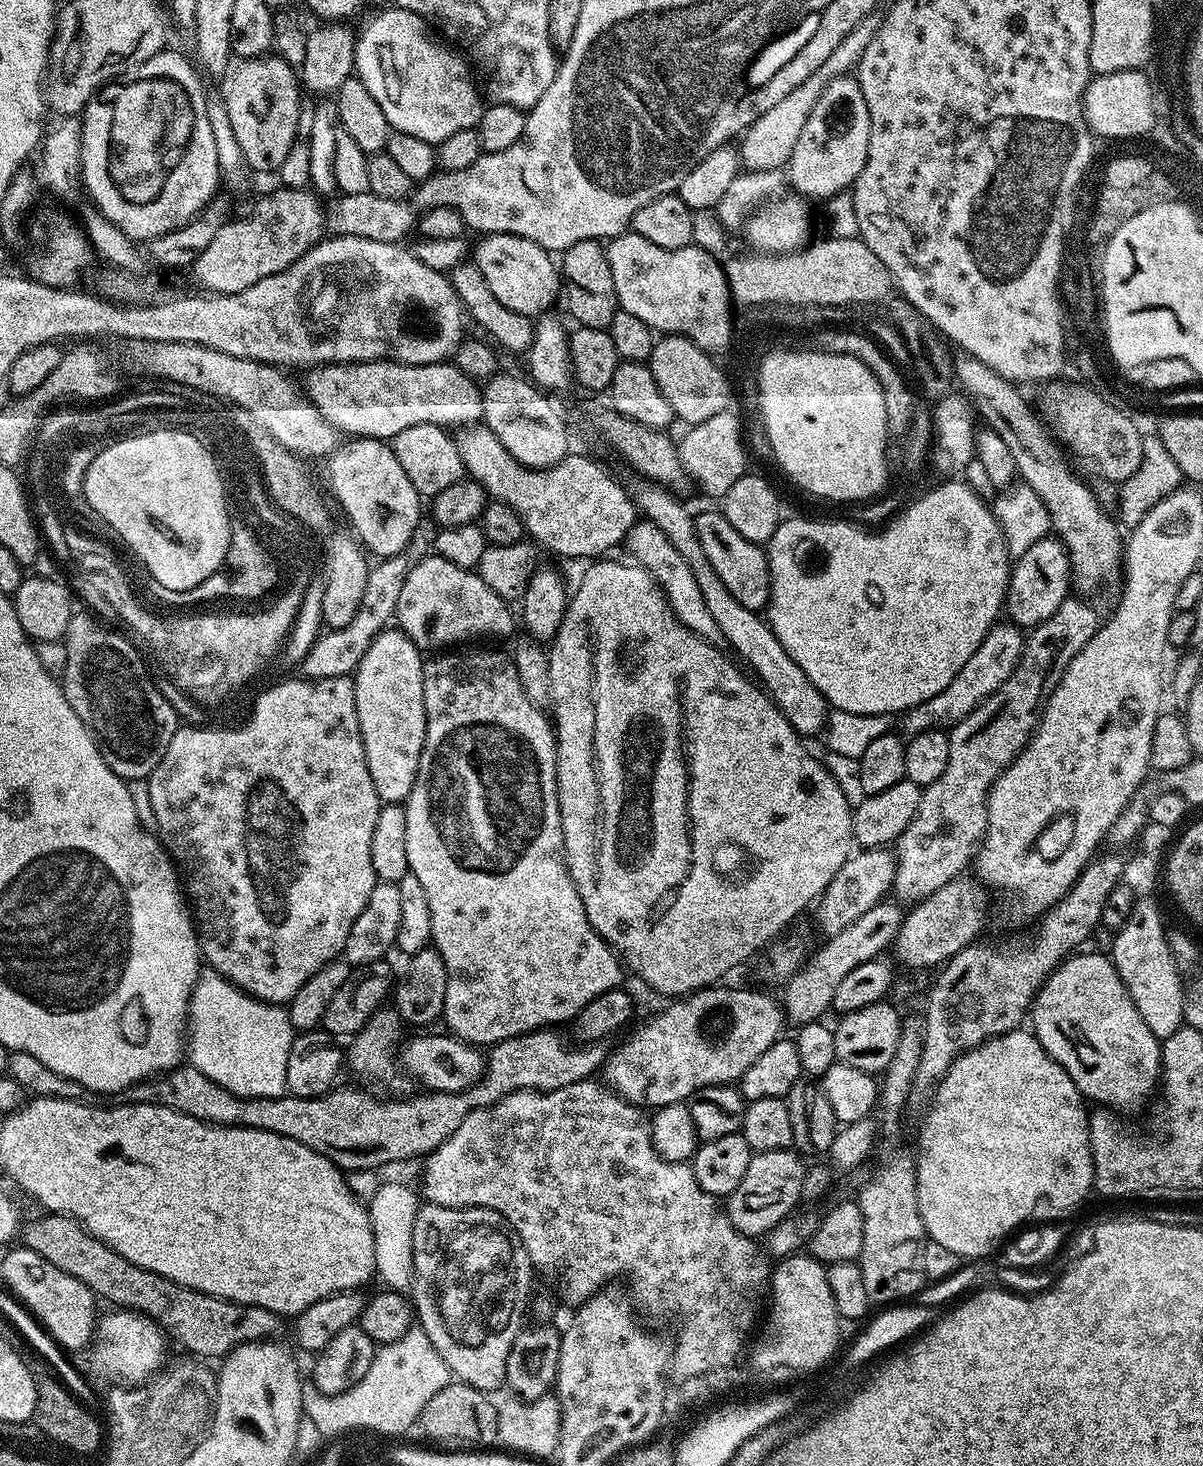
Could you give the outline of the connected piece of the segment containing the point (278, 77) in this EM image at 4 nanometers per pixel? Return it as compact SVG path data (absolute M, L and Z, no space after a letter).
M277 54L250 56L239 63L227 73L228 85L222 91L234 137L249 169L275 173L282 162L286 162L286 154L298 140L296 131L302 97L300 78L297 69Z

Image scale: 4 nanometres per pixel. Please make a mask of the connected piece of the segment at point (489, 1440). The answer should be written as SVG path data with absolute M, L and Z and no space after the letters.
M450 1382L422 1406L422 1414L418 1414L414 1428L420 1431L421 1441L431 1442L436 1446L447 1446L449 1449L480 1450L485 1446L497 1443L498 1430L497 1405L492 1404L493 1397L486 1392L479 1392L474 1386Z

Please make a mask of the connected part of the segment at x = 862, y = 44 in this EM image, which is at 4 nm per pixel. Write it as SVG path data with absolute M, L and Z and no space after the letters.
M869 18L856 26L854 30L850 30L850 34L846 34L846 38L835 48L834 54L830 54L830 58L822 62L819 70L810 74L810 78L806 78L802 86L790 90L790 94L786 94L786 98L782 98L778 106L766 110L762 118L758 118L747 127L747 131L742 136L744 142L738 148L740 163L747 171L774 171L783 169L787 165L789 158L794 154L794 146L798 146L798 134L802 134L802 126L806 126L806 118L810 118L810 110L814 110L818 98L832 80L851 73L860 63L866 46L870 46L870 38L874 38L876 26L877 21Z

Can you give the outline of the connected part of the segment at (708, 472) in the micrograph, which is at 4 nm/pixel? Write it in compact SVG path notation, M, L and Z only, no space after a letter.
M729 410L722 414L714 414L714 418L706 418L706 422L691 425L688 432L681 440L678 440L680 461L684 467L687 479L693 480L708 496L723 498L746 474L744 468L748 460L744 457L744 440L740 437L740 420Z

